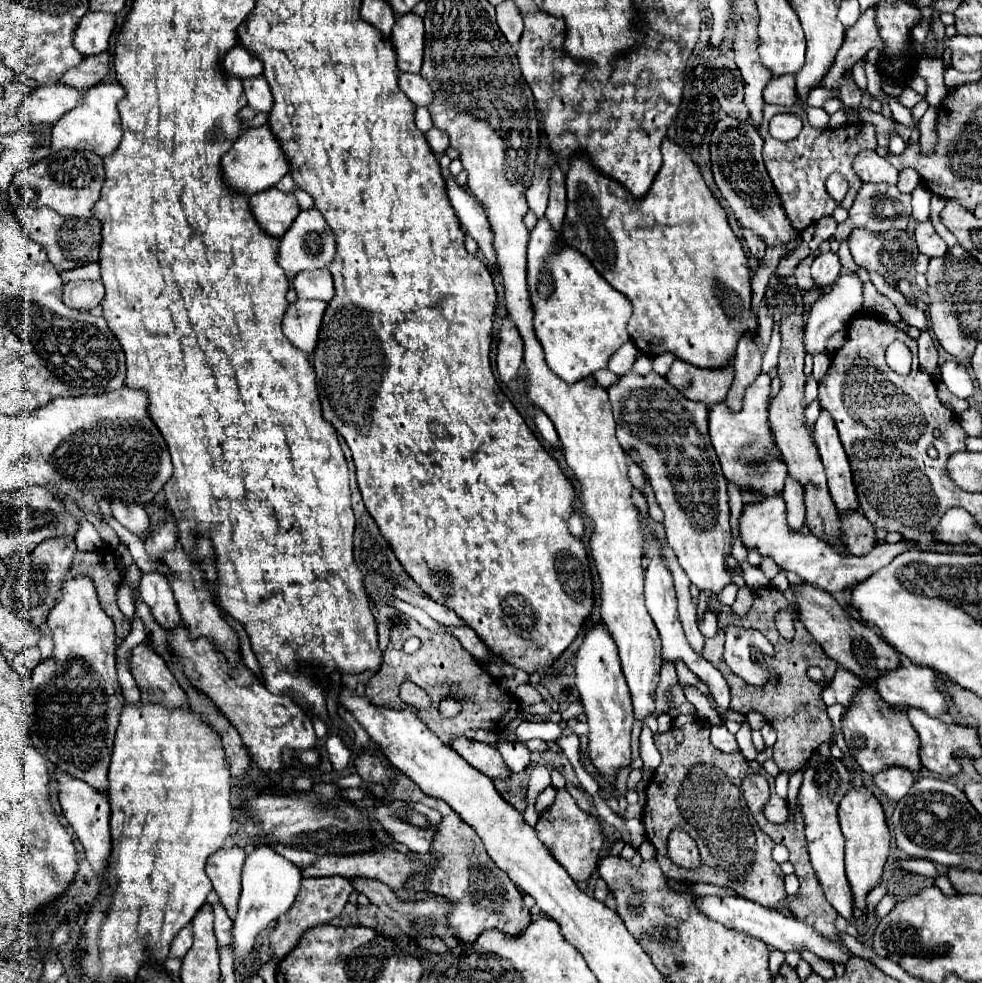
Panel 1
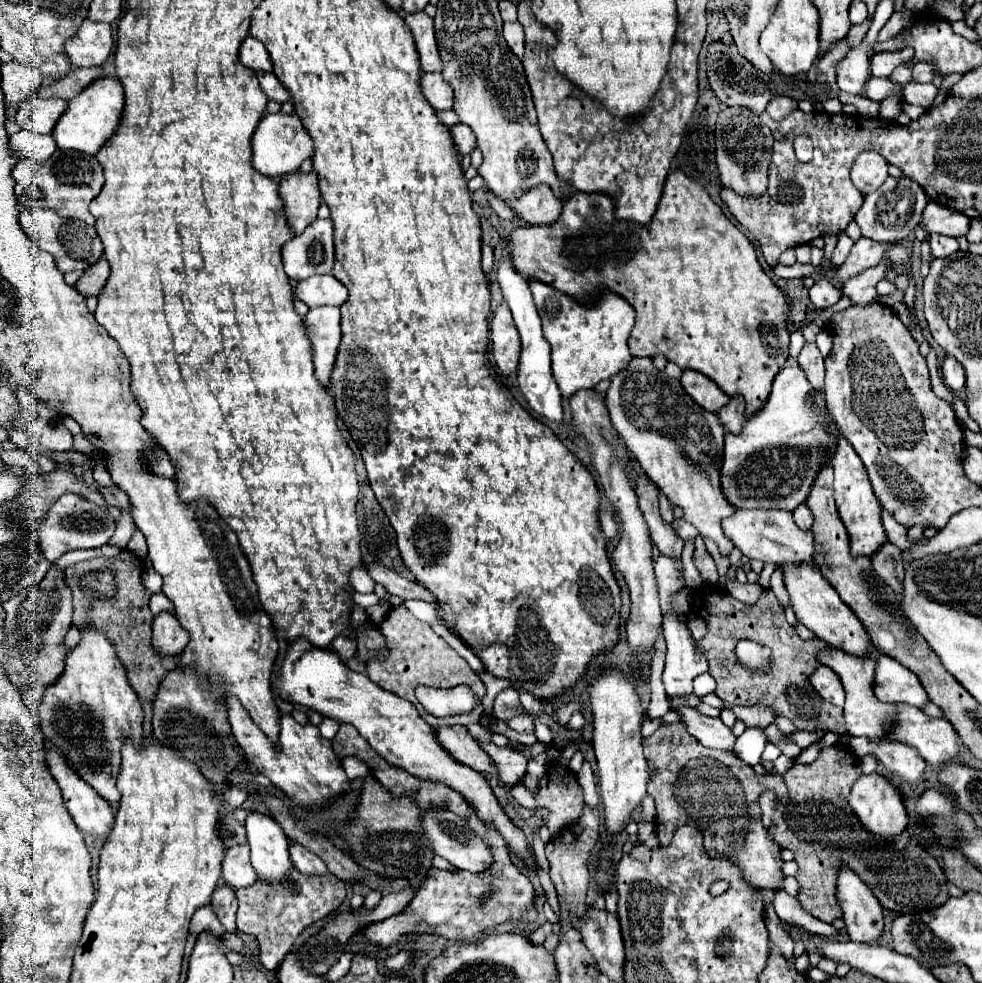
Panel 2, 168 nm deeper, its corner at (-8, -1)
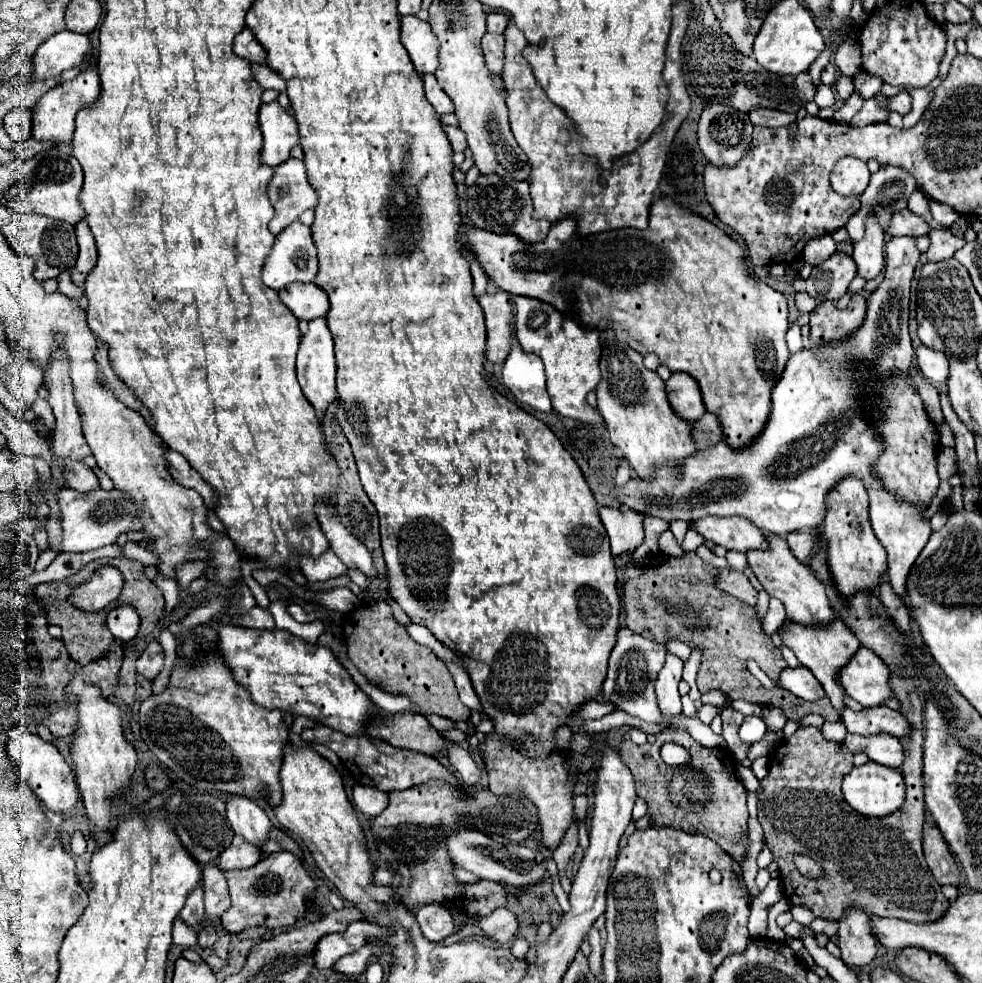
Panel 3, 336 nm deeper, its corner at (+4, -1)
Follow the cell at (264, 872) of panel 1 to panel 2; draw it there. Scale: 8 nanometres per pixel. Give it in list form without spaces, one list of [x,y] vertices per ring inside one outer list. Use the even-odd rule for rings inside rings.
[[[252,812],[246,820],[246,832],[252,850],[252,868],[260,880],[276,884],[294,870],[286,834],[272,816]]]

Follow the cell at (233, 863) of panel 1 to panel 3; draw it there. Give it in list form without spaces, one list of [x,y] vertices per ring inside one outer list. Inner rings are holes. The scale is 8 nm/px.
[[[234,836],[232,844],[222,852],[220,856],[220,868],[224,872],[228,870],[244,870],[254,866],[256,862],[260,862],[262,858],[262,850],[256,850],[256,846],[248,846],[248,842],[244,842],[244,838]]]

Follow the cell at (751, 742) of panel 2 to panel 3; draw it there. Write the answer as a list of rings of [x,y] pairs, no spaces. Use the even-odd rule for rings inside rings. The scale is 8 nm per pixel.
[[[746,716],[744,724],[740,728],[740,740],[754,744],[754,742],[758,742],[764,736],[764,732],[766,732],[766,724],[764,724],[762,718]]]

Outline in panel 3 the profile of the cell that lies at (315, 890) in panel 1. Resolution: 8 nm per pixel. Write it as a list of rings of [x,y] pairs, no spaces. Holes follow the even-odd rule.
[[[286,850],[268,854],[252,868],[232,870],[226,874],[226,878],[232,904],[220,916],[220,922],[230,932],[240,932],[248,926],[290,928],[306,914],[308,898],[316,896],[316,884],[304,870],[300,858]]]

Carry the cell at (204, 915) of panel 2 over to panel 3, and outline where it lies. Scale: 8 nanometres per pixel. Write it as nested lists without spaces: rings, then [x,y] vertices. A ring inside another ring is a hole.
[[[198,884],[186,900],[186,906],[180,910],[180,918],[194,930],[202,930],[200,920],[204,918],[204,888]]]

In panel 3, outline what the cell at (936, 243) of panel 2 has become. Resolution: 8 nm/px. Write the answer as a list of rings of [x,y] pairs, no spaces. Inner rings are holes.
[[[930,230],[930,248],[928,248],[928,260],[940,262],[954,256],[956,250],[960,250],[966,242],[964,238],[956,236],[950,230]]]

